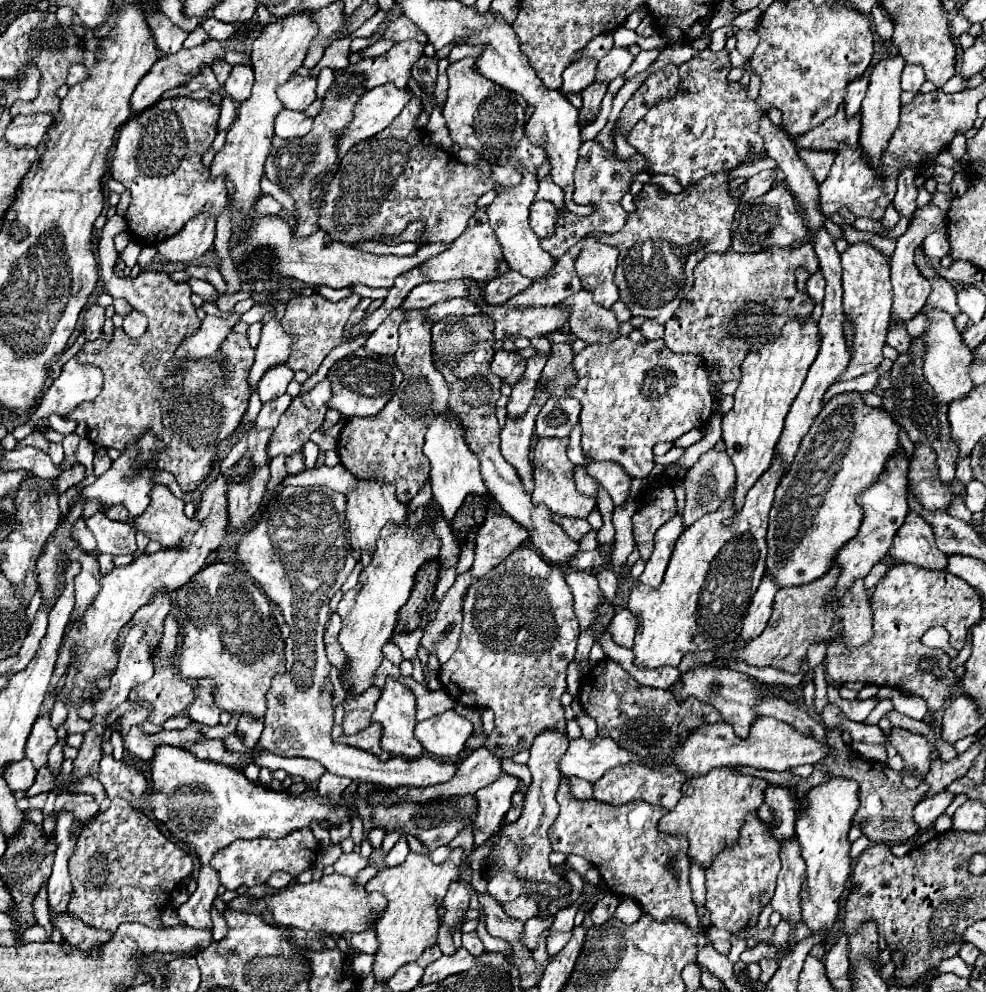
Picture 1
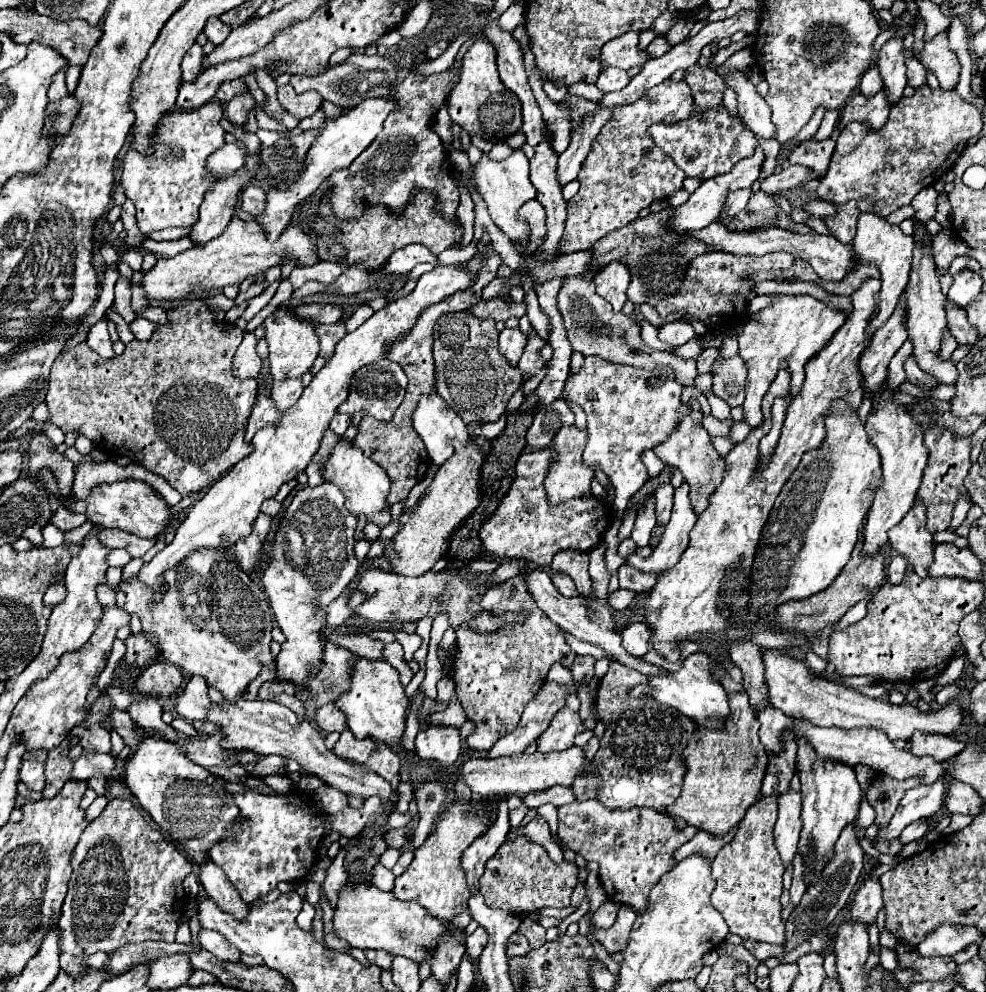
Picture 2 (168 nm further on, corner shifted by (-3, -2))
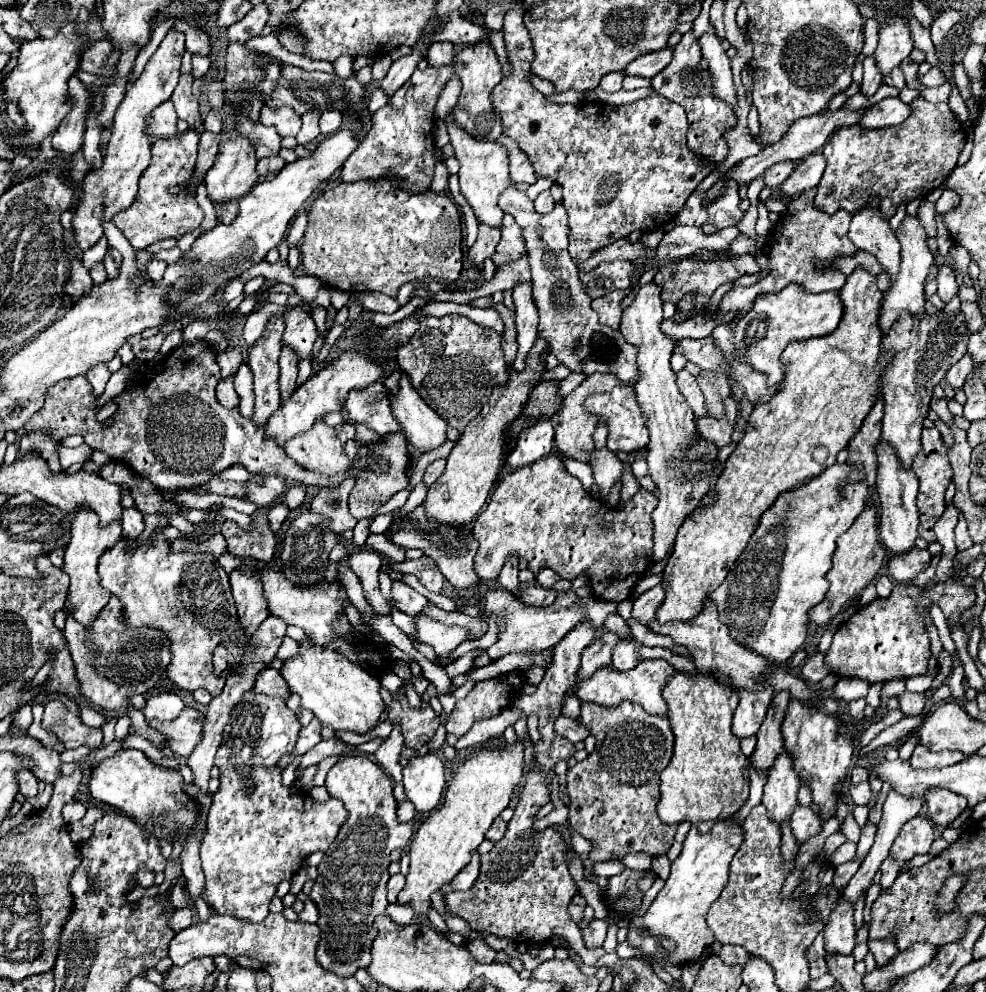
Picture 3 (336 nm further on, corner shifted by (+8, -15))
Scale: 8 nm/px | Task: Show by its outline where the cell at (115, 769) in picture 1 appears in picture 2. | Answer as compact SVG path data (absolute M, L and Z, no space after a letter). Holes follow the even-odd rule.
M83 753L75 763L73 763L73 773L71 779L75 781L85 781L91 779L93 775L105 775L111 777L115 769L115 759L109 753Z

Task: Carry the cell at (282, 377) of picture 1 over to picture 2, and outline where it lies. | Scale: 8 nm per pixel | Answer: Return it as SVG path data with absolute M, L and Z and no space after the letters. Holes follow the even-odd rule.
M275 311L263 321L265 337L269 341L269 375L273 381L285 379L301 379L305 371L311 369L313 361L319 353L319 341L315 339L315 331L311 325L299 321L293 311Z

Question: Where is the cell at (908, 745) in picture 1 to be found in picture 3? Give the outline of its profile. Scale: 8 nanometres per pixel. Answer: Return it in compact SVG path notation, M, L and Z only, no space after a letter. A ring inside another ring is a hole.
M918 744L910 764L912 768L944 768L944 766L952 766L962 762L966 756L962 752L952 752L952 750L942 750L942 752L932 752L928 746Z

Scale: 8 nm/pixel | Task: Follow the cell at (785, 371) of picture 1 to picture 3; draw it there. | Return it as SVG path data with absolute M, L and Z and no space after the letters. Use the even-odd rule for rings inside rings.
M790 284L778 294L758 296L752 310L742 320L738 320L736 328L730 328L730 324L718 324L712 332L712 338L716 338L716 344L728 358L734 358L734 348L742 348L742 360L748 360L752 368L760 368L760 372L768 376L768 384L778 384L784 380L784 370L780 362L780 354L784 352L784 348L792 340L808 340L830 334L838 328L842 314L842 300L836 292L808 294L802 286Z

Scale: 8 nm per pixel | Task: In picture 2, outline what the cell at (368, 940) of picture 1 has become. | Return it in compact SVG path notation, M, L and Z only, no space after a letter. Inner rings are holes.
M365 949L365 957L369 959L369 963L381 967L381 969L391 969L391 959L393 955L389 951L375 951L375 949Z

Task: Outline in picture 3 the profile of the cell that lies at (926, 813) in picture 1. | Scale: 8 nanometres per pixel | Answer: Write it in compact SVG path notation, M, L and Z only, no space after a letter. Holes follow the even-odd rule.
M886 858L880 866L880 872L882 872L882 878L880 878L880 888L886 890L894 884L896 876L898 876L898 868L896 868L896 862L892 858Z

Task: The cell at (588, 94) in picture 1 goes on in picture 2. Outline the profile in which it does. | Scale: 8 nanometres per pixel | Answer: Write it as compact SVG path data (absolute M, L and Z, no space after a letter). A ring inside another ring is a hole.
M607 67L607 71L601 71L599 79L597 79L597 87L603 91L603 93L609 93L609 91L619 91L623 89L625 85L629 83L629 77L623 69L617 69L617 67Z

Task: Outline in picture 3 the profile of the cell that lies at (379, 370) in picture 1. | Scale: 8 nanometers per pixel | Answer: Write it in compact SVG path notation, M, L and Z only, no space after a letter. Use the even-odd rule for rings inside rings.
M374 382L362 390L352 390L344 406L354 422L364 424L378 434L392 434L402 430L402 426L390 414L388 390L382 382Z

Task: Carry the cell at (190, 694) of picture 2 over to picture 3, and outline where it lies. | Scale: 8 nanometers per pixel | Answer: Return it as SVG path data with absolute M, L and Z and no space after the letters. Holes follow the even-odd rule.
M162 692L156 696L150 696L146 700L146 706L142 708L142 714L146 716L146 720L174 720L180 710L184 708L184 702L178 694L170 694L170 692Z

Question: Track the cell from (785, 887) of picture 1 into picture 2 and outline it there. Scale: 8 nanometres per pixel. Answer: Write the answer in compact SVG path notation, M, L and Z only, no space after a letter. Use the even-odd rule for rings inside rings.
M787 791L779 797L779 819L775 823L775 847L781 853L783 865L791 865L797 853L801 833L801 793Z

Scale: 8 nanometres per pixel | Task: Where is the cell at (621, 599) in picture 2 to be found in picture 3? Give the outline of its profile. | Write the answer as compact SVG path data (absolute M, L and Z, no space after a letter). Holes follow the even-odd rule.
M618 614L618 616L608 616L608 620L606 620L604 628L606 628L606 630L610 630L610 632L614 632L616 636L620 636L622 640L634 640L634 638L632 638L630 628L626 626L626 622L622 620L622 616L620 616L620 614Z

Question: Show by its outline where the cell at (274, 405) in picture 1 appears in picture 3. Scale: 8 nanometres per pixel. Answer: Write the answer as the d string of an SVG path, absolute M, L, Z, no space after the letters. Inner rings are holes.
M284 346L282 354L280 354L280 392L282 392L282 402L286 402L288 396L292 396L292 392L296 388L298 362L300 362L300 358L296 356L296 352L292 348Z

